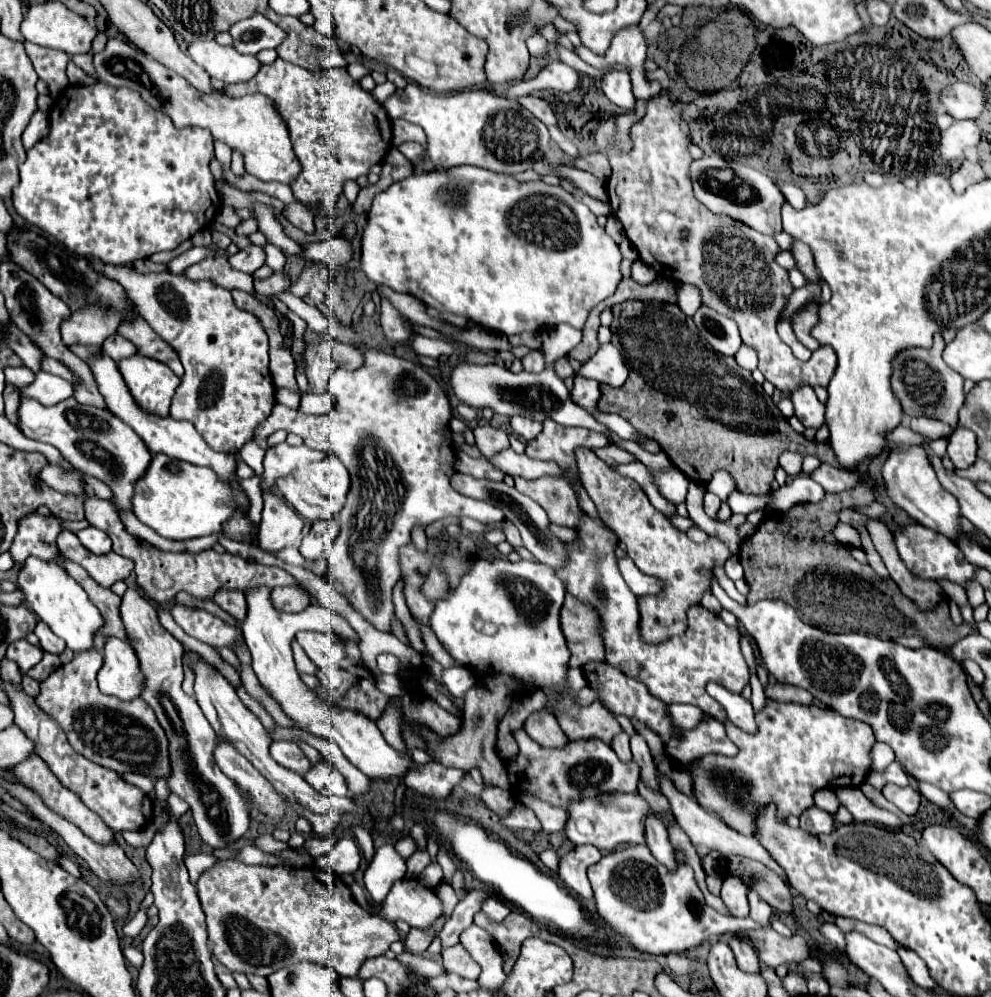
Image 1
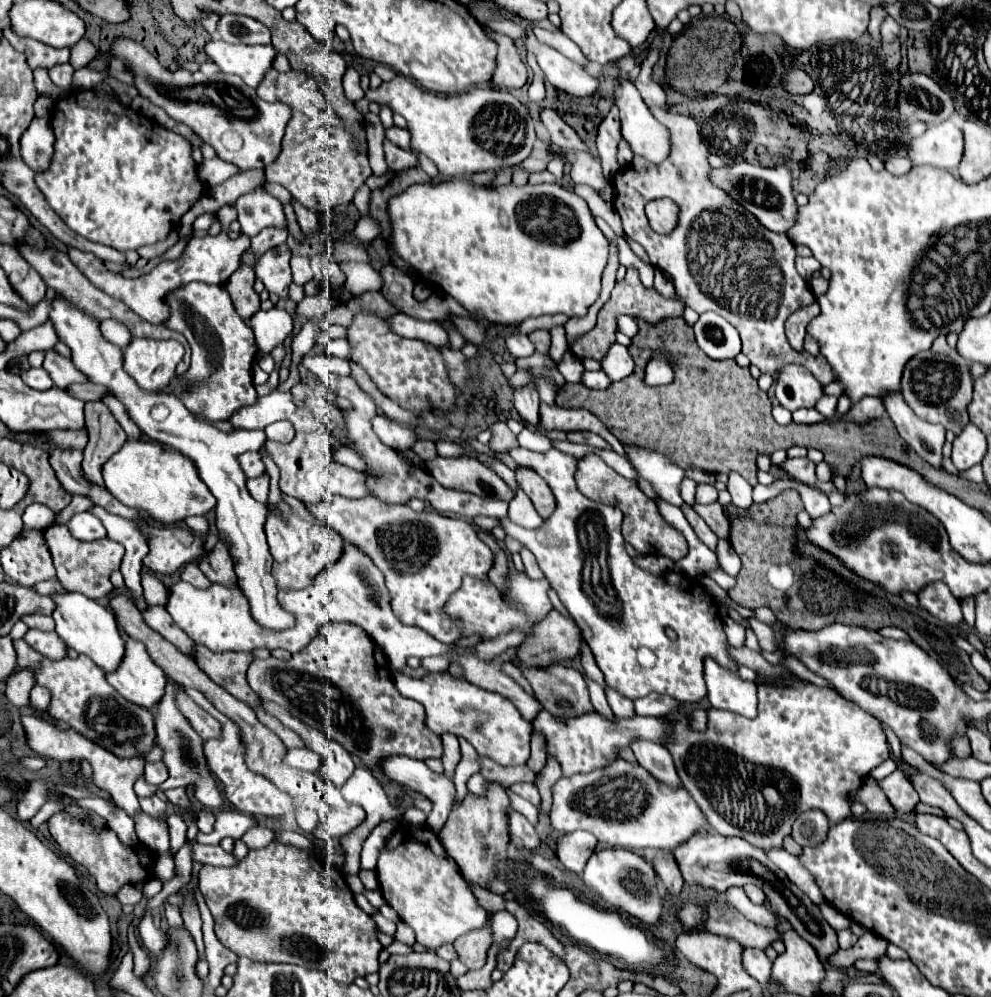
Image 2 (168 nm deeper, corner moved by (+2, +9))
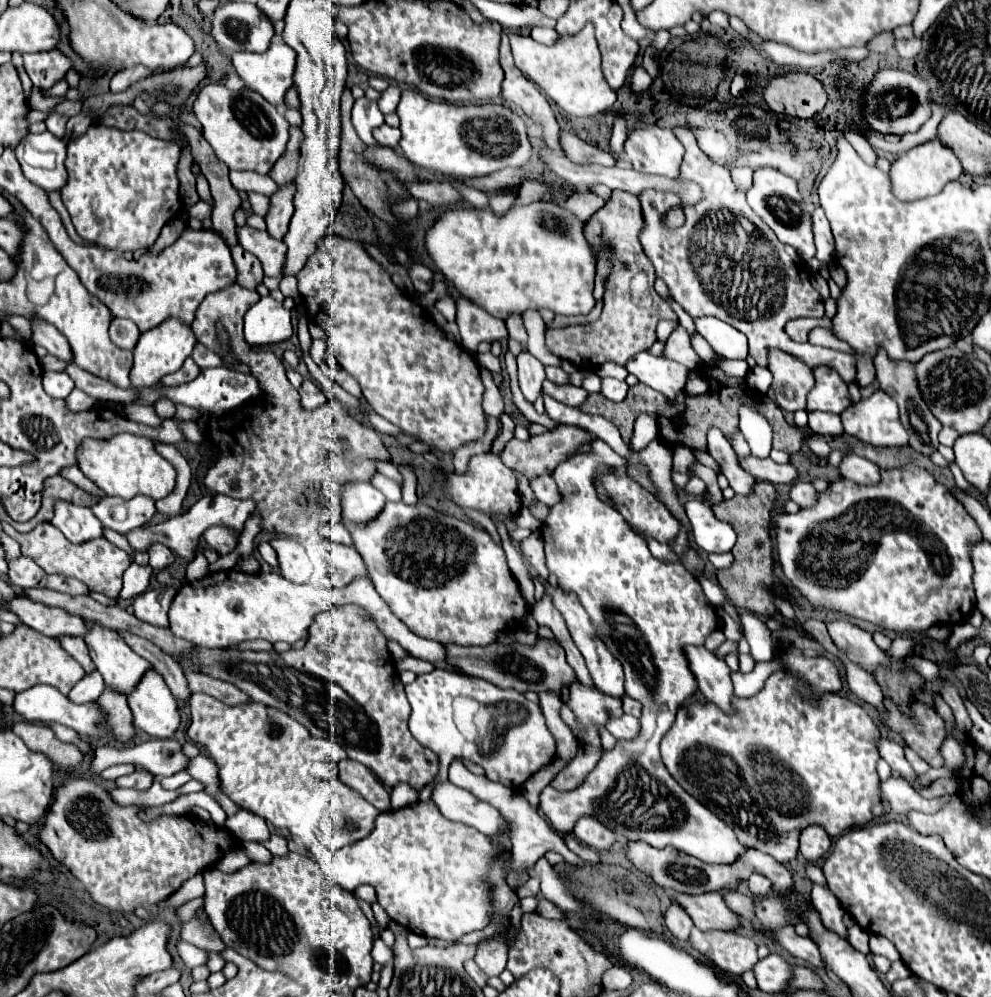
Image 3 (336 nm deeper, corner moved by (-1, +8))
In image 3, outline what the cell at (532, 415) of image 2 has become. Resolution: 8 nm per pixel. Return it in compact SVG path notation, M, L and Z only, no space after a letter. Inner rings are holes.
M522 350L518 354L518 380L526 400L534 402L542 392L542 382L546 380L546 374L544 364L538 358L534 358L528 350Z

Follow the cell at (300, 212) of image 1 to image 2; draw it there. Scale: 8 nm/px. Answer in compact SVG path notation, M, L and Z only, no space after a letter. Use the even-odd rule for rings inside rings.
M269 183L267 185L267 189L281 201L281 203L285 203L285 205L293 205L293 195L283 187L283 185L277 185L277 183Z

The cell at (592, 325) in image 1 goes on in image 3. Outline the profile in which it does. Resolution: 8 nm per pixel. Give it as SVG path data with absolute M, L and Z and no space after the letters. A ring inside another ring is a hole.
M616 190L612 198L604 204L600 212L596 212L584 228L584 236L590 242L594 254L602 248L602 242L610 242L612 248L612 272L604 282L604 306L602 316L594 324L586 326L566 326L566 328L550 328L546 330L546 346L558 358L572 362L576 368L592 370L592 366L602 366L604 362L626 364L634 354L648 350L656 342L656 324L662 318L676 318L670 310L670 304L664 302L654 292L656 272L650 258L644 254L642 244L638 240L642 232L642 208L640 200L634 194ZM636 274L644 274L648 278L648 296L640 294L640 300L634 300L632 294L632 278ZM646 298L646 300L644 300ZM650 298L650 300L648 300Z

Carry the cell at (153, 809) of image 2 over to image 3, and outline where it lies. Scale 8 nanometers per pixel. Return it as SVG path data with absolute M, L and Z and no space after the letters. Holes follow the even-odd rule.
M136 770L136 772L128 774L128 776L118 778L116 784L122 786L122 788L138 788L138 790L146 790L148 786L152 786L154 778L156 778L156 776L150 774L148 770Z

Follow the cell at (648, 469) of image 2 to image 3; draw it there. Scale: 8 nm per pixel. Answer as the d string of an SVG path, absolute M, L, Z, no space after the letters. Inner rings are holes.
M690 500L686 504L686 516L692 524L692 536L700 550L708 554L732 550L736 542L736 534L728 522L722 522L714 516L710 506Z

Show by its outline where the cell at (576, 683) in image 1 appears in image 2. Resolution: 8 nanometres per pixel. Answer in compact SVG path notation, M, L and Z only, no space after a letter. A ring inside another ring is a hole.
M393 673L397 691L419 701L427 713L427 727L435 733L463 735L479 755L491 757L499 765L525 765L529 759L531 723L523 721L515 705L499 693L479 689L467 681L453 679L449 673L431 673L421 679L405 673Z

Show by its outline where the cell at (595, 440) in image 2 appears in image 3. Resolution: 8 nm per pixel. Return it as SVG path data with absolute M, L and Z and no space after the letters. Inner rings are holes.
M558 426L556 430L550 430L550 432L544 432L540 436L530 436L526 442L522 440L510 440L508 446L504 448L502 452L502 462L522 474L524 478L528 480L534 480L534 478L540 478L540 476L546 476L546 474L552 474L554 468L566 458L566 454L570 454L570 450L574 450L574 446L578 442L590 442L594 440L594 436L582 428L576 428L576 426Z

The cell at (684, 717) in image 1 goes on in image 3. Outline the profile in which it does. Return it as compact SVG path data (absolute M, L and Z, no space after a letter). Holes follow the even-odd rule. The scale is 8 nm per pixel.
M624 694L624 696L622 696L622 710L624 710L624 714L632 714L632 716L638 718L642 706L640 706L638 700L634 700L634 698L630 698L628 694Z

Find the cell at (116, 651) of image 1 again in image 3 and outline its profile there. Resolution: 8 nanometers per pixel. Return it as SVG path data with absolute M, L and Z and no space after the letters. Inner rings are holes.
M154 668L146 672L138 690L130 694L128 706L134 716L134 726L154 738L172 738L180 726L176 698Z

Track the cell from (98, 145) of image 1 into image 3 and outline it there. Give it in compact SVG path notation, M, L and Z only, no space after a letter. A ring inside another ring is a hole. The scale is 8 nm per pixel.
M90 126L84 136L72 140L68 144L68 184L62 188L62 200L78 236L122 252L152 246L162 226L182 208L176 176L178 158L180 148L176 144L150 138L138 130L120 132Z

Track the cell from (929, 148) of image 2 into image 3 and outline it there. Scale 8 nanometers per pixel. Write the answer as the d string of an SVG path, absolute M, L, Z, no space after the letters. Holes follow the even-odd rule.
M938 140L924 142L924 144L904 152L904 154L900 154L892 162L892 168L890 168L892 192L902 202L912 202L912 200L920 200L920 198L928 198L928 196L934 196L934 194L942 192L942 188L948 182L958 180L962 172L964 172L964 168L962 168L960 160L952 154L952 150L942 146Z

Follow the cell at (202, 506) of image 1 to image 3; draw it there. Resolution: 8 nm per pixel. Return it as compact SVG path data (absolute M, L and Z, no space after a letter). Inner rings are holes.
M116 434L110 440L86 438L76 452L76 460L86 478L90 478L106 496L134 498L138 494L150 496L154 500L166 498L176 486L176 470L174 466L162 458L154 442L136 434Z

